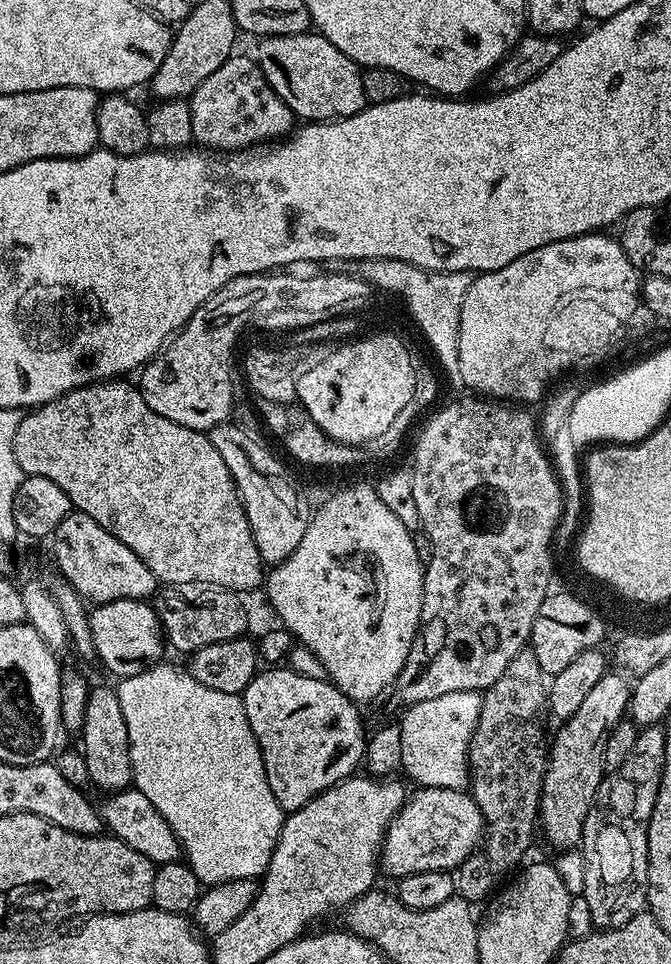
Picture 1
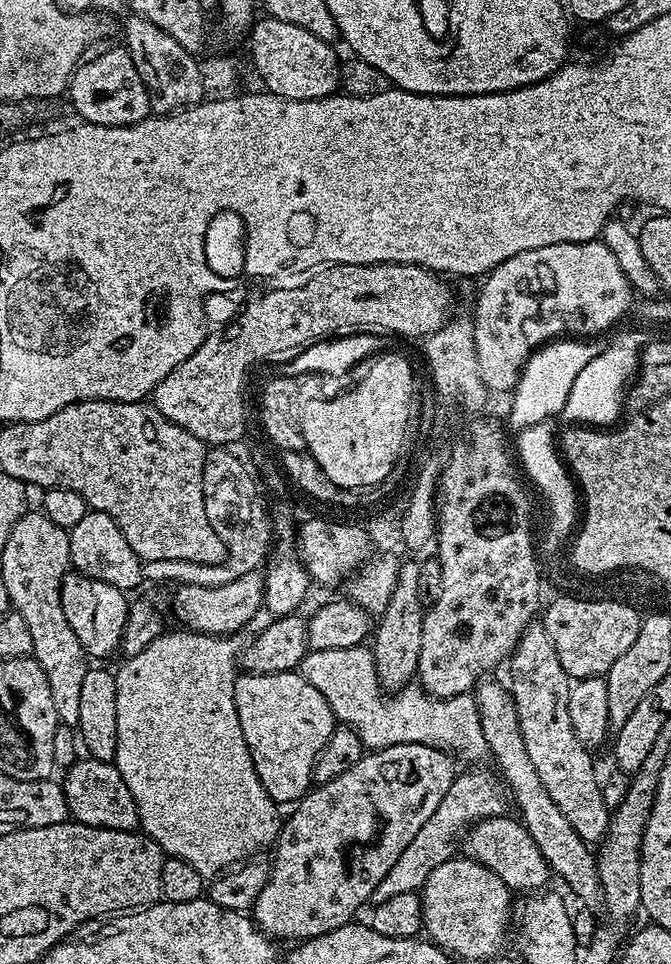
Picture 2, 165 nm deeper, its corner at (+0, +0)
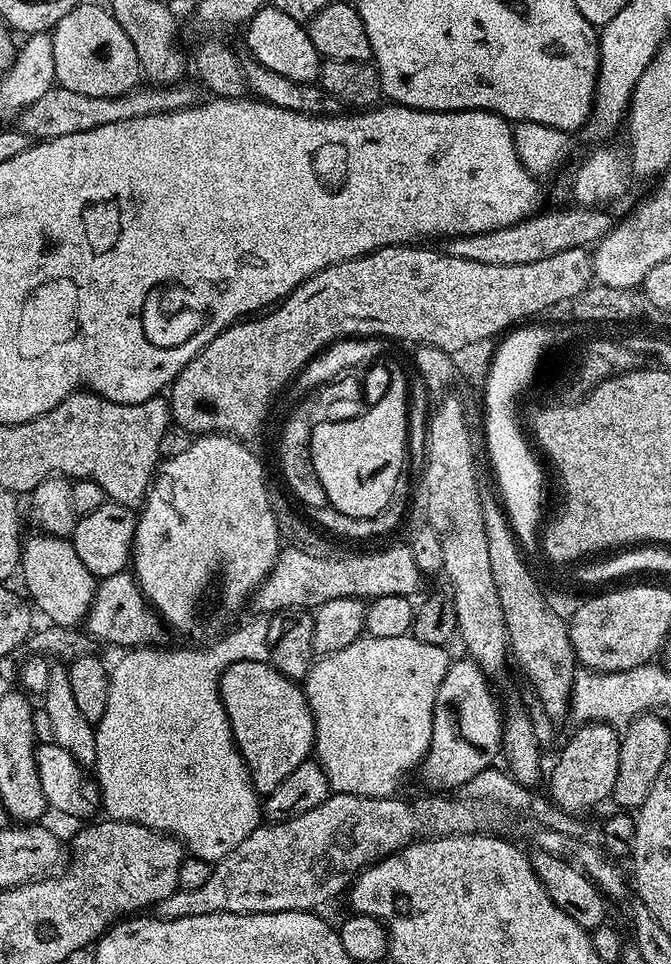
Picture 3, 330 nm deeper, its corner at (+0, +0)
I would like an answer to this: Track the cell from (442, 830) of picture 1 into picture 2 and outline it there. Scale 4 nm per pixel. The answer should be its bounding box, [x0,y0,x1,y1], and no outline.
[462,814,550,894]

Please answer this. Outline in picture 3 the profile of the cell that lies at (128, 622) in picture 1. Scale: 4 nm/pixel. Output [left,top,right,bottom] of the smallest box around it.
[18,534,97,628]

